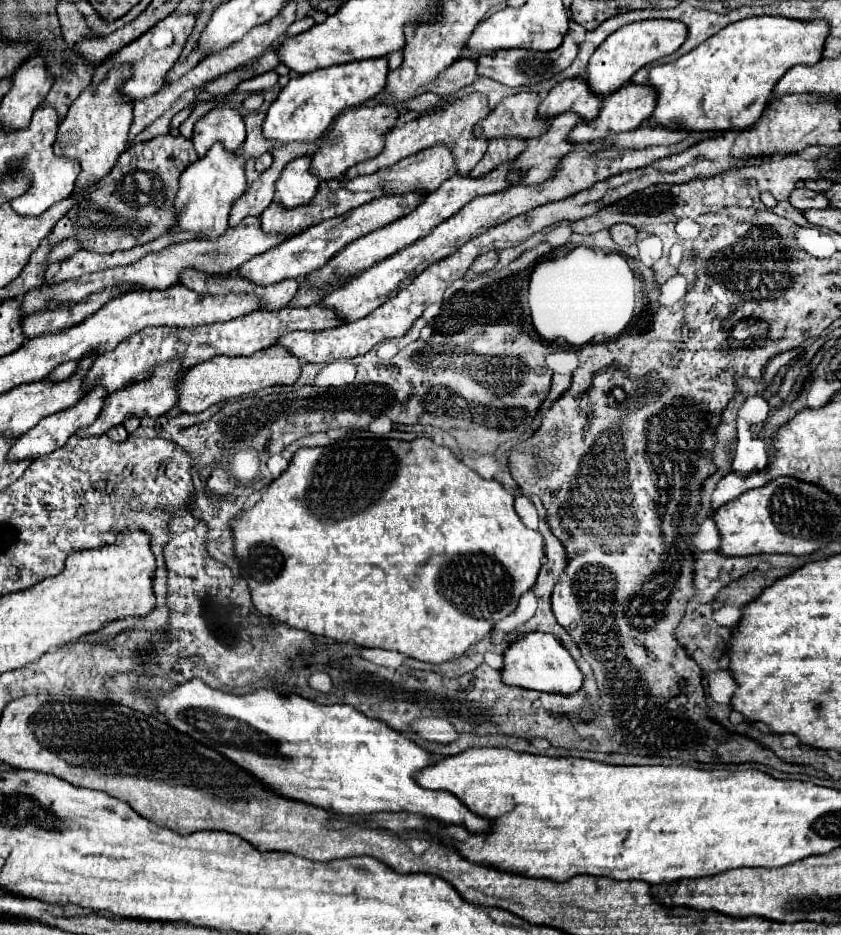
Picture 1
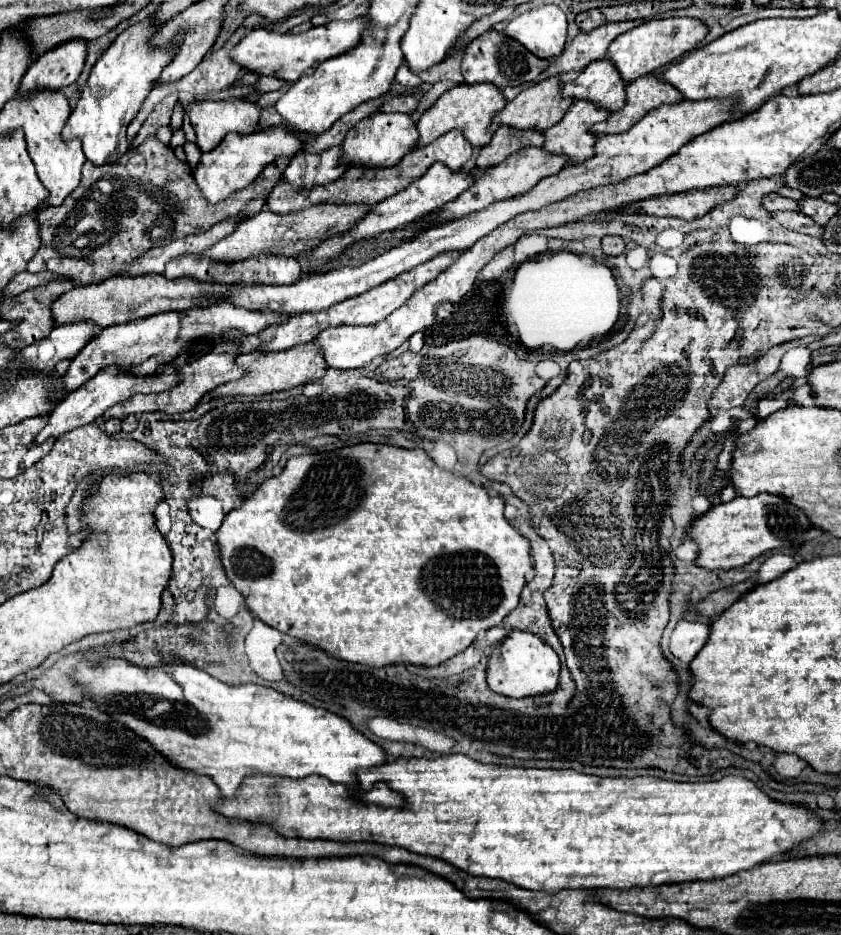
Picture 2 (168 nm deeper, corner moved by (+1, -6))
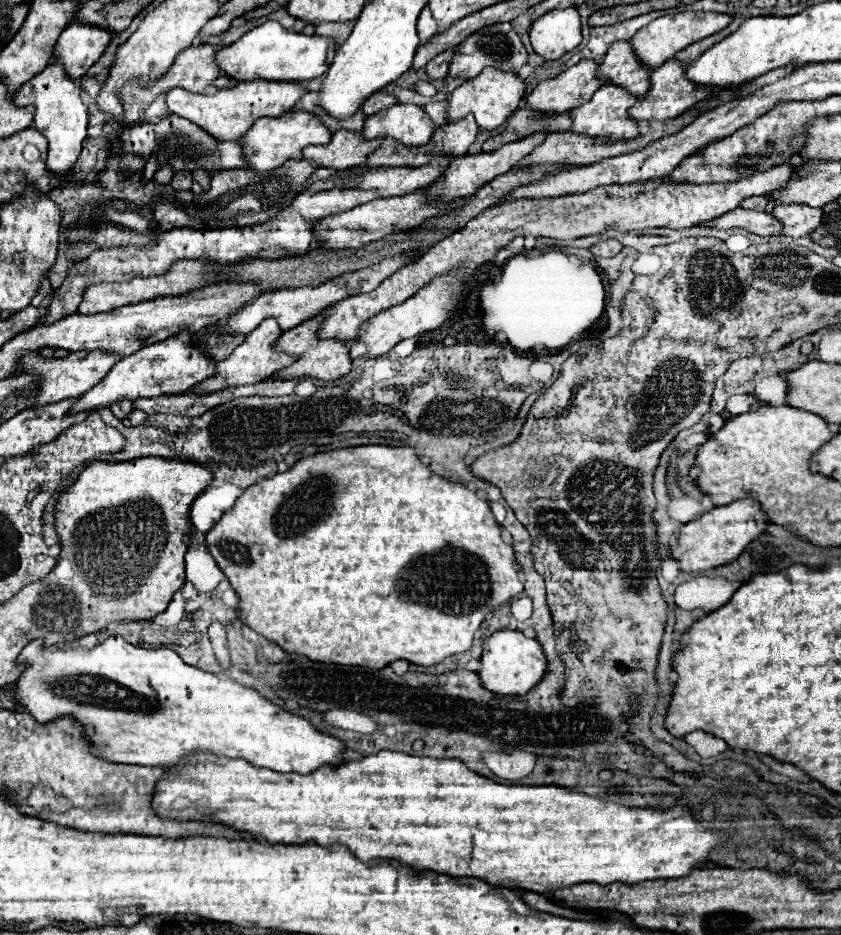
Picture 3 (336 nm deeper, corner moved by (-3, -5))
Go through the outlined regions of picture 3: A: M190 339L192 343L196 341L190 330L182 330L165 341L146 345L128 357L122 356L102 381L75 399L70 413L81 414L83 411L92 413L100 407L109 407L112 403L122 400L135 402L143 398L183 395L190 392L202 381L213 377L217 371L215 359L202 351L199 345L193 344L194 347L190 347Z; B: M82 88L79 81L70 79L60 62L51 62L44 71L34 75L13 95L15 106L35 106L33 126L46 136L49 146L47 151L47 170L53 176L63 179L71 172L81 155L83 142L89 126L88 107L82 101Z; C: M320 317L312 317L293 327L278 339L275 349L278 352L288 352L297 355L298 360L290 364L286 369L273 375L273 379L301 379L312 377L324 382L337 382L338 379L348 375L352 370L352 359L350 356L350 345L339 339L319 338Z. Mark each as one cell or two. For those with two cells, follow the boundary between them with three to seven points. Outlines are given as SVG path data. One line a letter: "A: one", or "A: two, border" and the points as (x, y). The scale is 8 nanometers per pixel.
A: one
B: one
C: one

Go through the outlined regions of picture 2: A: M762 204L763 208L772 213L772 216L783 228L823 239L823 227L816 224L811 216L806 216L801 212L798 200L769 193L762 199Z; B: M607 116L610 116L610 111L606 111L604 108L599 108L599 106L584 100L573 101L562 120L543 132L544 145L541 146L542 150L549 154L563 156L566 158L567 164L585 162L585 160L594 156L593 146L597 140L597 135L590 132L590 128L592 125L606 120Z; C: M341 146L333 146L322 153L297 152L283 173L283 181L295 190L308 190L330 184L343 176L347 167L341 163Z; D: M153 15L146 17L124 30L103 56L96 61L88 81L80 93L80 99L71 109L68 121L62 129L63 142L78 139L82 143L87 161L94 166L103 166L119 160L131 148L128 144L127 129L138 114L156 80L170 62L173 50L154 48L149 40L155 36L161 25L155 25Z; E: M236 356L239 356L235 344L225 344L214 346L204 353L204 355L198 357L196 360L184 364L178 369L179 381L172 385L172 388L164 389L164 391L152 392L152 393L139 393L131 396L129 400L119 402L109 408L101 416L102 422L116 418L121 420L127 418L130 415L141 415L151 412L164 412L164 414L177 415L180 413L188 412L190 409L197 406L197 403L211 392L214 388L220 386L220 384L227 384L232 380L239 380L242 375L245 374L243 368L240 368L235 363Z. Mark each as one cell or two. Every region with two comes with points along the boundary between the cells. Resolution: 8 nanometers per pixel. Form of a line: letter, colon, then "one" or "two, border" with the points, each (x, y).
A: two, border (800, 211), (781, 210), (772, 213)
B: one
C: one
D: one
E: one

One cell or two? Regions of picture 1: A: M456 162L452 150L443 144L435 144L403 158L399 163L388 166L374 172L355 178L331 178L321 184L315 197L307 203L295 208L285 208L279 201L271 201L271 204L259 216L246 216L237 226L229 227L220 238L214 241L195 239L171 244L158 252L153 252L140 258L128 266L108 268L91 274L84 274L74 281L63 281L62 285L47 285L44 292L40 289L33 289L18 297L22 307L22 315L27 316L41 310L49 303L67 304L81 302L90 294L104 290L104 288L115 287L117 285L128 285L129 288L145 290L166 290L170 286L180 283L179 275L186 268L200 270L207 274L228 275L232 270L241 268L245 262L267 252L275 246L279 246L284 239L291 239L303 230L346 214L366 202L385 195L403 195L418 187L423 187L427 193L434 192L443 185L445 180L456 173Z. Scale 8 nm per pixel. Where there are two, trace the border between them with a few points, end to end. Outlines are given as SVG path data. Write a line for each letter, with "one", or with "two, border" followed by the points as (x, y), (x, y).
A: two, border (260, 218), (260, 225), (264, 231), (279, 233), (284, 238)

